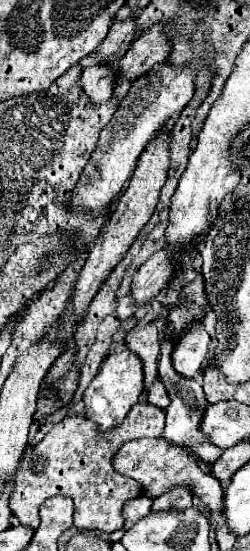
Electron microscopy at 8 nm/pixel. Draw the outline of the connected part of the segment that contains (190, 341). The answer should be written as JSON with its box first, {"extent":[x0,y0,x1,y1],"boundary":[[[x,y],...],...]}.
{"extent":[172,323,209,377],"boundary":[[[193,323],[191,331],[183,333],[175,342],[172,353],[174,369],[184,377],[197,377],[209,349],[209,341],[205,327],[201,323]]]}

